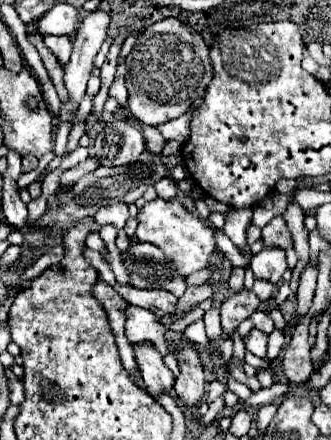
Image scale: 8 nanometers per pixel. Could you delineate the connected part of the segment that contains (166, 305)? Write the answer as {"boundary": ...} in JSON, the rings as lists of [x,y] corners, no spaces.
{"boundary":[[[115,284],[115,290],[123,296],[127,304],[147,308],[157,316],[173,314],[177,306],[177,298],[167,290],[139,290],[139,288],[125,286],[125,284]]]}

